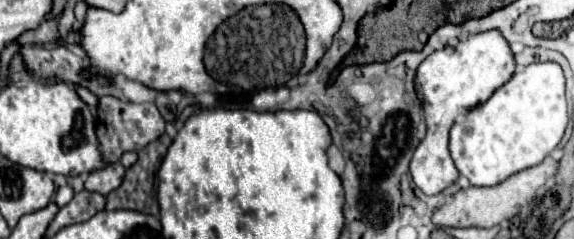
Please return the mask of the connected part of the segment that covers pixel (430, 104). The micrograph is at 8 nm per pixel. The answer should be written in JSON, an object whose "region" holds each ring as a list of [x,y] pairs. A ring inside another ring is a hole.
{"region":[[[487,30],[481,34],[471,34],[461,40],[457,46],[445,46],[429,54],[415,76],[415,90],[423,102],[423,110],[427,116],[427,136],[417,146],[411,160],[411,176],[419,190],[427,196],[443,192],[451,186],[459,172],[449,154],[449,130],[457,116],[467,114],[473,106],[487,102],[489,96],[501,88],[515,72],[515,58],[509,48],[509,42],[503,38],[499,30]]]}

